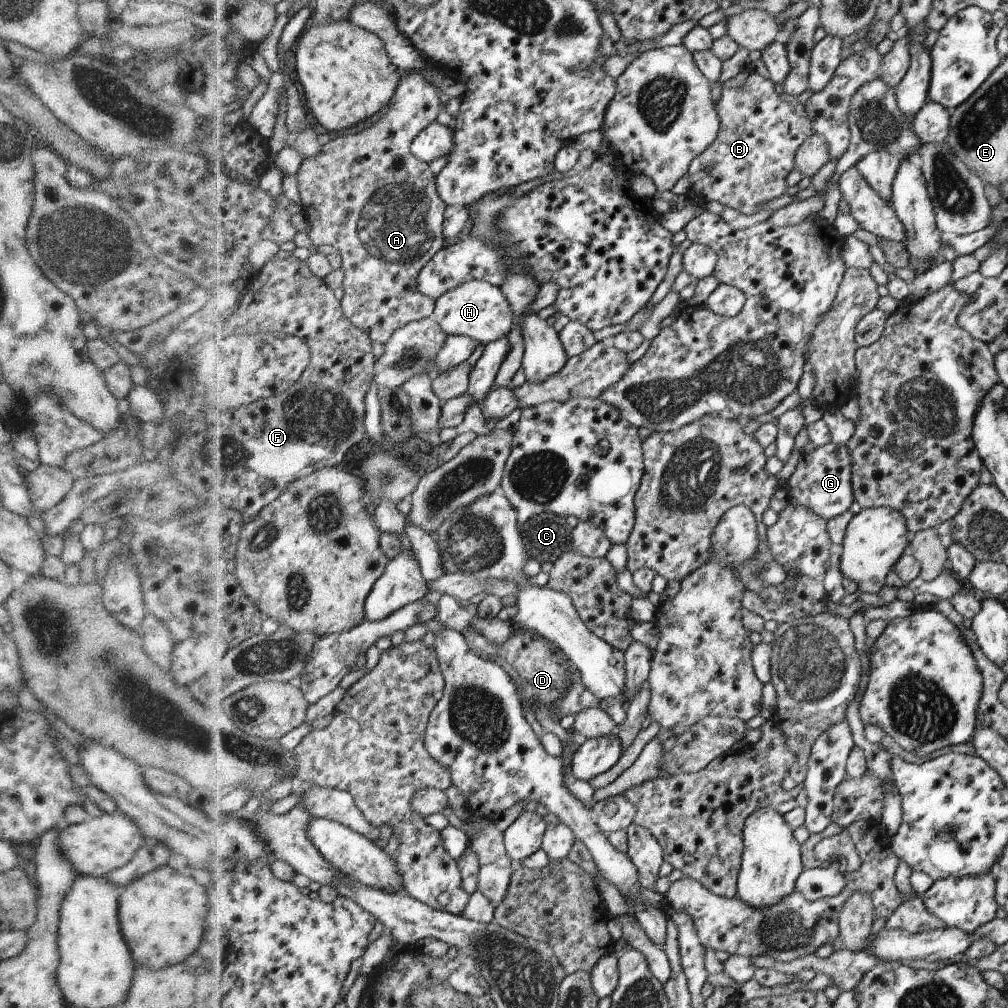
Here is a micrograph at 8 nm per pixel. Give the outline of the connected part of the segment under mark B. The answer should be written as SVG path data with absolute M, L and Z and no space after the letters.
M752 68L744 75L738 73L723 83L722 94L716 101L720 132L716 134L714 142L700 156L696 156L696 164L692 164L687 172L691 182L690 190L704 202L720 201L720 204L742 214L752 214L756 213L758 206L782 196L788 190L786 176L795 169L795 155L804 140L813 135L813 130L804 105L782 100L774 85L771 79L766 79Z

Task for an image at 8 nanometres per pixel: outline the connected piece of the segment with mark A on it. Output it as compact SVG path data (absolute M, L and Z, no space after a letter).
M412 71L410 76L402 80L394 100L392 100L390 110L380 118L375 124L368 129L356 134L344 134L335 140L331 140L324 145L322 152L318 156L306 158L298 172L301 195L303 198L302 208L311 223L311 232L309 236L316 248L324 244L331 244L341 252L343 257L343 270L345 271L345 279L343 288L345 296L343 298L344 310L346 316L353 320L360 328L363 328L370 334L375 343L388 344L392 340L392 336L396 334L399 328L408 326L411 322L433 317L437 308L437 300L424 294L419 287L419 278L427 264L430 264L440 250L447 247L445 235L446 210L448 204L440 194L438 174L432 170L432 166L424 160L420 160L413 152L412 145L416 142L416 138L438 120L438 116L444 109L444 104L440 100L441 90L433 83L432 79L425 73Z

